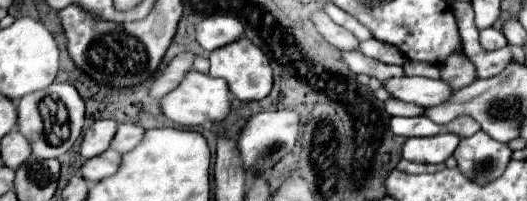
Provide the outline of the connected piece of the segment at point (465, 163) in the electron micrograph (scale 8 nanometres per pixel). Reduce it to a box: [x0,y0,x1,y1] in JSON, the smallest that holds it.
[453,130,511,184]

